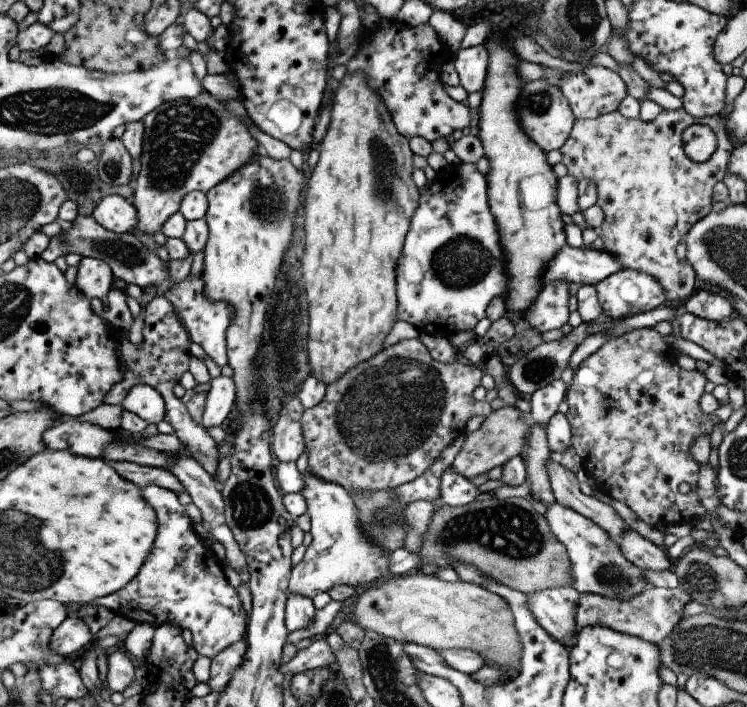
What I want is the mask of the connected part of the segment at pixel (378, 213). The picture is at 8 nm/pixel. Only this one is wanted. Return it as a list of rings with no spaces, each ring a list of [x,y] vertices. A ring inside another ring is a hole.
[[[346,72],[338,90],[335,90],[333,98],[334,104],[332,104],[332,110],[330,110],[331,122],[328,126],[328,132],[320,143],[319,160],[313,171],[307,176],[307,187],[302,198],[304,216],[306,216],[306,254],[304,254],[304,262],[302,262],[302,272],[304,272],[308,302],[310,302],[310,342],[306,344],[308,346],[308,362],[310,362],[308,366],[311,369],[311,375],[316,380],[324,382],[326,386],[336,384],[348,370],[352,370],[358,364],[370,360],[372,356],[376,356],[378,352],[384,350],[383,341],[399,320],[394,270],[396,270],[396,262],[402,254],[404,241],[410,230],[410,222],[412,222],[412,216],[414,216],[414,212],[418,208],[418,200],[420,200],[420,189],[416,187],[414,180],[412,180],[412,172],[416,168],[413,166],[414,154],[409,146],[409,140],[398,132],[396,125],[392,122],[390,112],[384,106],[384,102],[368,86],[364,72],[352,72],[352,74]]]

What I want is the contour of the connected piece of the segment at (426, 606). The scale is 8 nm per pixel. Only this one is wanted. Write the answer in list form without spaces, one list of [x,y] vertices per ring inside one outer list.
[[[419,569],[413,570],[404,575],[390,575],[361,590],[357,595],[353,612],[355,622],[365,631],[374,631],[401,643],[420,644],[435,651],[471,650],[482,656],[484,665],[504,670],[505,673],[511,674],[510,677],[521,671],[523,648],[512,609],[503,596],[498,596],[482,586],[462,581],[446,582],[435,574],[422,574]]]

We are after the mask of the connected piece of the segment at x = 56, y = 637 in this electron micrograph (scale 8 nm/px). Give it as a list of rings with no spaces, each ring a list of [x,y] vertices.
[[[71,614],[52,632],[50,650],[65,657],[70,654],[80,655],[93,638],[90,628],[84,622],[80,622],[80,618]]]

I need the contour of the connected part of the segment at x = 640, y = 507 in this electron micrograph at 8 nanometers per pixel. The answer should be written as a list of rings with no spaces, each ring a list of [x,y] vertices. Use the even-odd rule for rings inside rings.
[[[644,328],[644,330],[634,330],[630,334],[624,334],[608,340],[603,344],[596,352],[588,356],[578,368],[576,368],[573,374],[573,379],[570,383],[570,388],[567,389],[566,402],[568,402],[569,409],[567,411],[566,418],[571,426],[571,446],[576,450],[576,454],[581,458],[581,468],[587,474],[588,478],[592,478],[595,482],[595,488],[604,494],[620,500],[622,504],[626,504],[639,520],[643,520],[648,526],[664,526],[667,528],[670,524],[684,524],[691,523],[693,521],[705,521],[707,523],[709,516],[706,508],[704,508],[700,502],[700,498],[697,494],[698,484],[698,472],[700,472],[700,464],[692,458],[690,454],[690,448],[694,444],[694,440],[706,436],[706,434],[712,434],[712,430],[721,424],[723,424],[716,415],[713,413],[704,414],[700,410],[700,397],[706,392],[704,386],[707,379],[702,371],[693,369],[691,371],[682,369],[677,362],[678,350],[674,348],[665,337],[662,337],[658,331],[654,328]],[[686,482],[690,486],[690,492],[688,494],[682,494],[680,492],[680,484]]]

